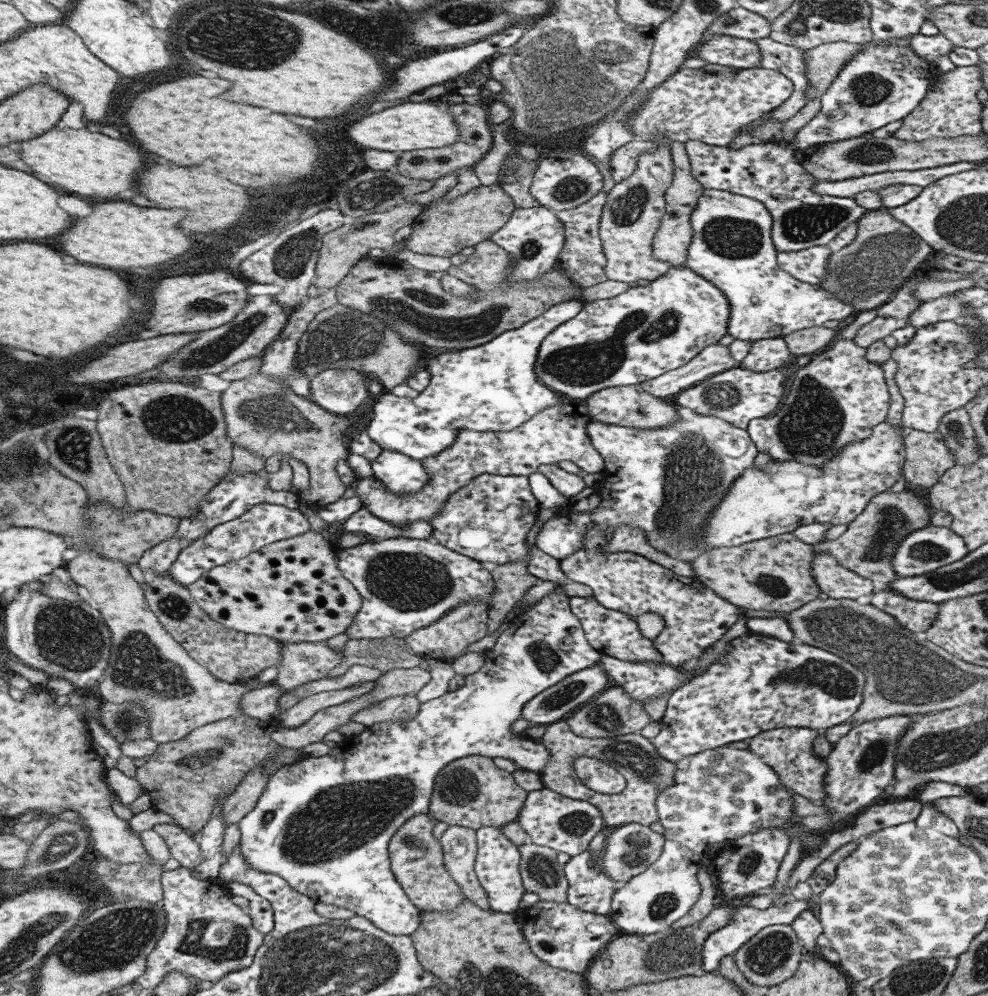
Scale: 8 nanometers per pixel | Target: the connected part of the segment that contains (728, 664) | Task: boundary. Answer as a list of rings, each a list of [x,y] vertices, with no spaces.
[[[745,634],[730,641],[730,651],[707,667],[707,671],[692,677],[668,698],[667,709],[659,720],[660,732],[651,739],[659,755],[678,762],[683,757],[698,754],[708,748],[740,742],[759,732],[775,728],[796,727],[824,731],[848,722],[862,704],[865,674],[856,666],[826,649],[806,643],[789,643],[762,634]]]

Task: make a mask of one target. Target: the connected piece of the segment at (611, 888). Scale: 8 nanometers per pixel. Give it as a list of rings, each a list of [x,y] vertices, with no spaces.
[[[588,848],[564,864],[569,885],[567,901],[583,911],[608,916],[619,883],[604,873],[600,862],[601,857],[592,857]]]

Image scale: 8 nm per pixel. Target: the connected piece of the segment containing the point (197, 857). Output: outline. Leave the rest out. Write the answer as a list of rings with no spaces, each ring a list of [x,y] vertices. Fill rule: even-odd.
[[[156,824],[153,830],[164,839],[170,849],[170,855],[182,867],[192,870],[200,862],[204,862],[202,848],[198,845],[196,838],[184,833],[180,826],[176,826],[176,824]]]

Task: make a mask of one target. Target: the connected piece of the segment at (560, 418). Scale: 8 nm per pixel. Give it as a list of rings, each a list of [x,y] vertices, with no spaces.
[[[560,392],[555,393],[560,405],[538,412],[538,415],[520,427],[508,432],[458,431],[457,439],[445,451],[419,460],[426,473],[430,475],[430,482],[420,491],[404,495],[394,494],[372,475],[357,481],[356,497],[361,500],[362,507],[367,508],[374,516],[395,525],[405,525],[416,520],[429,522],[429,518],[443,511],[443,504],[453,492],[465,487],[482,474],[529,477],[530,474],[538,472],[541,466],[556,466],[560,461],[572,461],[585,474],[601,475],[605,468],[604,459],[593,447],[586,432],[587,424],[592,421],[586,400],[570,398]]]

